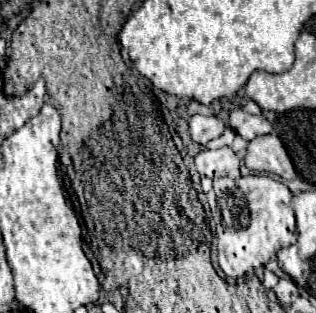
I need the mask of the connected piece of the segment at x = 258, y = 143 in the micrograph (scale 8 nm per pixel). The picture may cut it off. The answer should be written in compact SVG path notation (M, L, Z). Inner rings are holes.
M275 133L263 135L263 137L255 137L249 147L247 147L247 155L245 155L245 165L251 171L265 171L265 173L273 173L279 175L283 179L295 179L295 167L281 143L281 139Z

